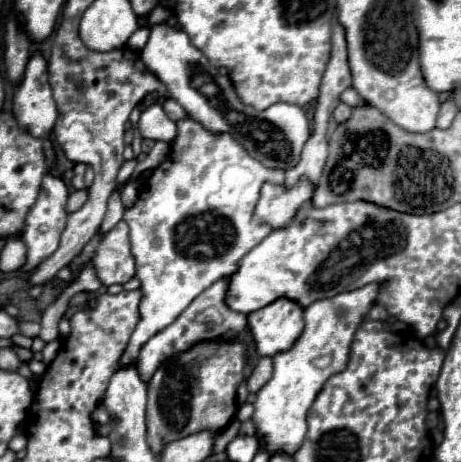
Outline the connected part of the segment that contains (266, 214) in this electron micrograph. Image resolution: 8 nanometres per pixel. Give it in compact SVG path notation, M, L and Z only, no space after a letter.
M301 179L291 189L285 189L283 185L271 185L265 183L261 189L261 199L255 209L255 221L265 221L271 227L287 227L297 211L305 205L307 199L313 197L313 187L307 179Z

